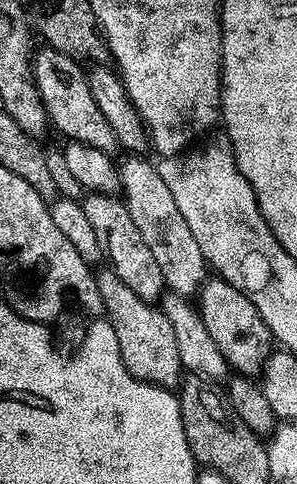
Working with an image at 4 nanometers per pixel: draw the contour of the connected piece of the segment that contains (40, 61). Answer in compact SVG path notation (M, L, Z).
M50 46L40 47L34 53L33 63L35 85L41 94L41 100L45 102L50 127L67 136L63 138L68 141L85 142L102 152L114 153L119 148L119 143L109 127L109 122L105 122L105 114L101 114L97 101L93 98L93 90L89 90L84 65Z

